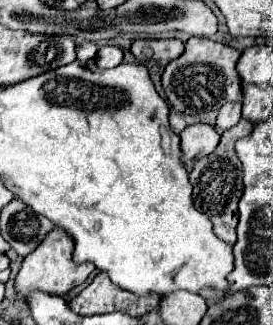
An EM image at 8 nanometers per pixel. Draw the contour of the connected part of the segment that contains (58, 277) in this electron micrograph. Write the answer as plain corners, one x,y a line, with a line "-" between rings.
53,229
49,235
45,235
41,245
33,253
29,253
21,265
21,271
17,275
19,293
25,297
25,293
29,289
45,289
49,293
65,295
69,289
81,285
91,275
91,271
95,267
89,261
75,263
73,261
73,247
75,247
75,241
63,229

